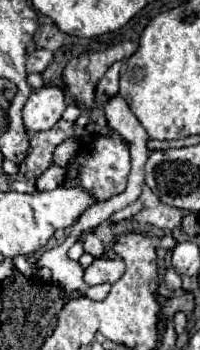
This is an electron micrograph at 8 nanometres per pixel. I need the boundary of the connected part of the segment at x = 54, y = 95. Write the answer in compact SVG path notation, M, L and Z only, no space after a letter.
M43 87L39 91L33 91L27 99L23 107L23 123L31 133L47 131L63 117L65 107L67 101L61 87Z

